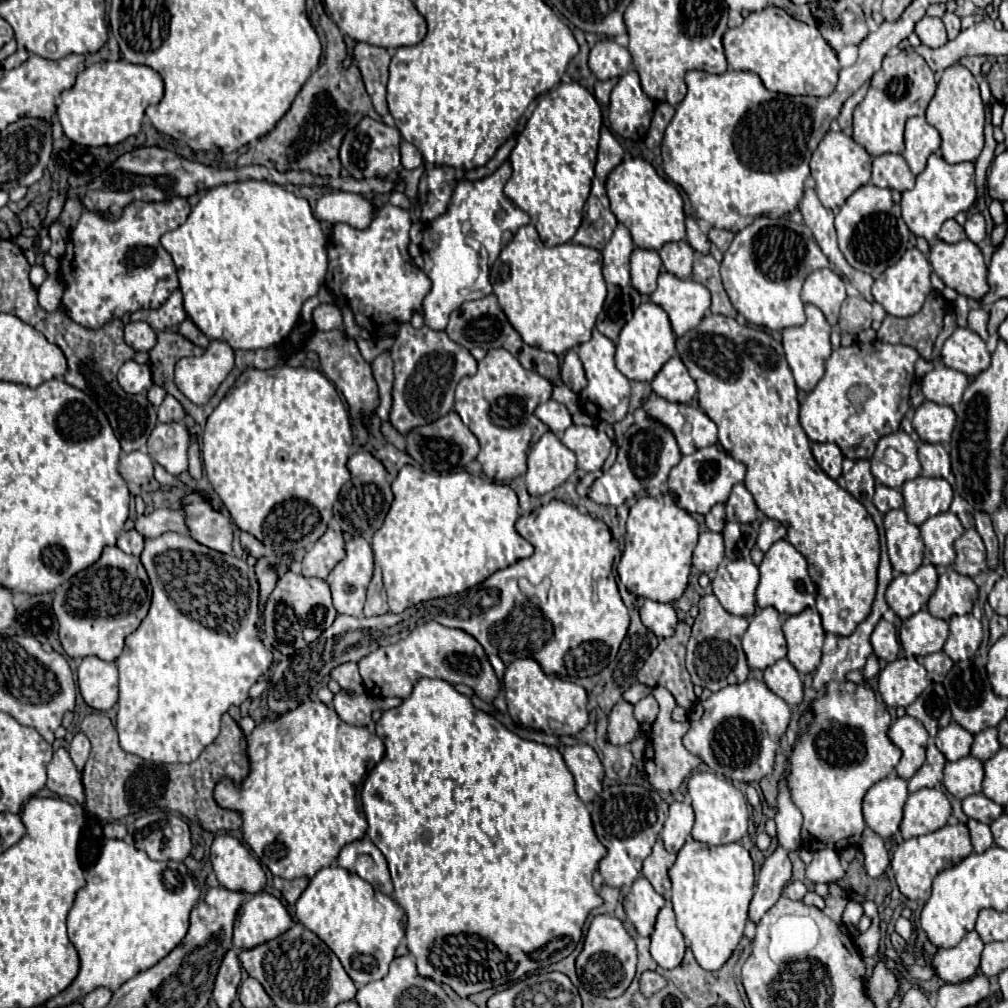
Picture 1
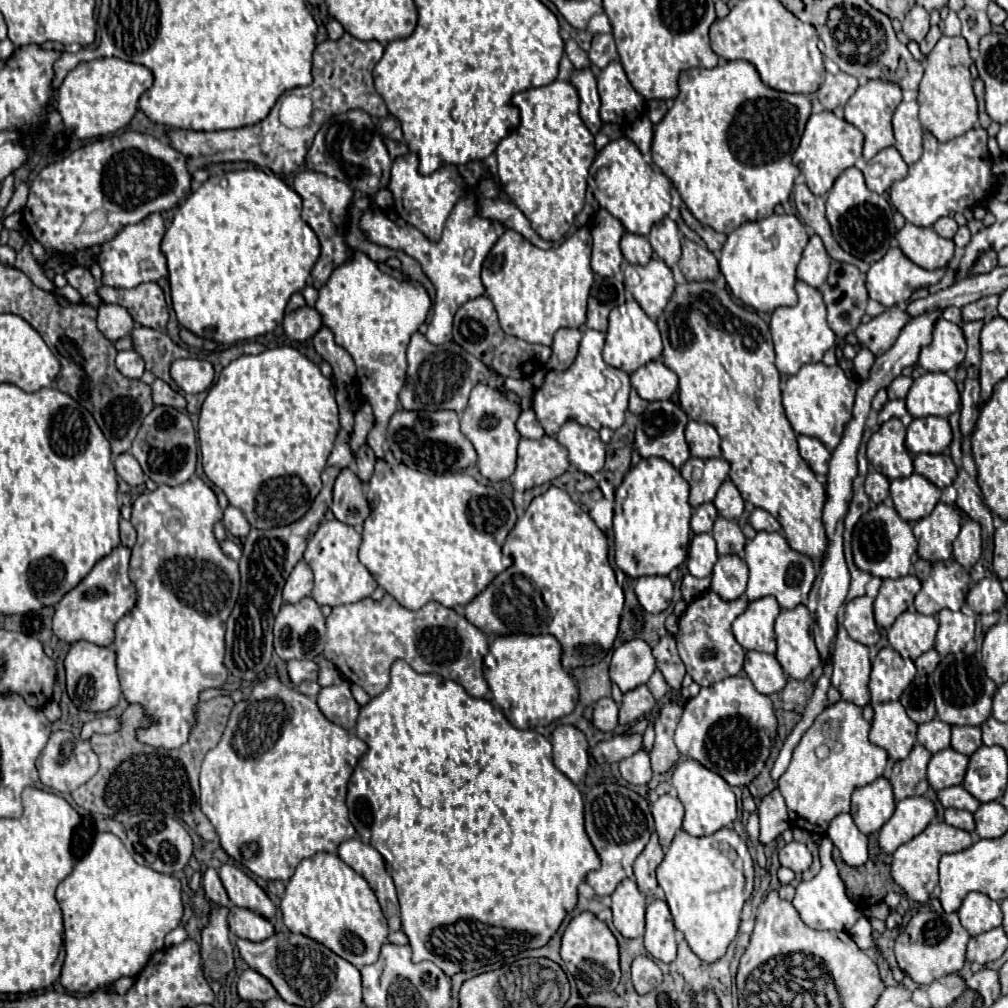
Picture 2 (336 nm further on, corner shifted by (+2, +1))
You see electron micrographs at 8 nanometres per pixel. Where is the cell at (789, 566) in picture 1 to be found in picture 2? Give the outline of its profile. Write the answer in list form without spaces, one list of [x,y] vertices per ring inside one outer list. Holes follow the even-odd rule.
[[[766,531],[756,533],[756,537],[746,543],[744,561],[748,563],[750,569],[750,579],[746,587],[746,597],[750,601],[772,595],[776,597],[782,609],[794,609],[796,605],[808,601],[808,593],[816,579],[816,567],[810,557],[792,551],[780,533],[766,533]]]

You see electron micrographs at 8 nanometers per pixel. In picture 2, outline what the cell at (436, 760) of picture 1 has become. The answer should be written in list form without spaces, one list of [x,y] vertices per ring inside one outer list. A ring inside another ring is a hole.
[[[396,661],[392,665],[390,677],[392,679],[388,689],[378,697],[370,699],[370,703],[360,709],[356,735],[362,741],[366,741],[368,751],[352,773],[346,805],[349,820],[358,831],[360,839],[364,843],[370,843],[386,859],[387,870],[392,875],[398,891],[402,929],[410,939],[412,961],[432,961],[448,977],[452,977],[462,971],[476,971],[484,965],[494,965],[528,949],[544,947],[554,937],[564,917],[578,905],[578,885],[586,879],[590,871],[600,867],[600,857],[584,831],[584,801],[579,789],[572,781],[568,781],[568,777],[564,777],[564,773],[560,773],[554,767],[552,745],[546,737],[532,729],[516,729],[504,717],[504,713],[490,701],[476,701],[456,681],[444,679],[440,675],[416,673],[404,661]]]

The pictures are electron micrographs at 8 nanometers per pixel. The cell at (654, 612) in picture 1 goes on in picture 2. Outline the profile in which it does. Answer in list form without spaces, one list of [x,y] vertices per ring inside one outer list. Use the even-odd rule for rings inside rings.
[[[640,577],[634,591],[648,613],[662,613],[672,601],[672,583],[668,577]]]

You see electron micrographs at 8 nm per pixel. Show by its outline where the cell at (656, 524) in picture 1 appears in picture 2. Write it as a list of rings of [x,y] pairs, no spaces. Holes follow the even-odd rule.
[[[660,457],[640,461],[624,475],[622,485],[616,489],[614,503],[616,565],[632,579],[644,575],[666,577],[676,567],[680,567],[688,555],[692,515],[692,507],[688,503],[690,485],[668,461]]]

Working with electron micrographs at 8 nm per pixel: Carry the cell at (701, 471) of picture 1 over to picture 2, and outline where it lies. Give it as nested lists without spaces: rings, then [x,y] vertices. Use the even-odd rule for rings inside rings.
[[[690,457],[680,469],[680,473],[690,485],[690,505],[698,507],[702,503],[714,501],[716,491],[730,473],[730,463],[722,457],[706,461]]]

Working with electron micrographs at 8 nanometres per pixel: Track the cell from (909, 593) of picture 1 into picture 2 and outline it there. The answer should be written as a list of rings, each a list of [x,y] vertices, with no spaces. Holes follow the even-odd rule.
[[[906,575],[900,579],[884,579],[874,601],[876,623],[884,629],[890,629],[900,613],[912,607],[916,593],[922,589],[922,583],[916,575]]]

